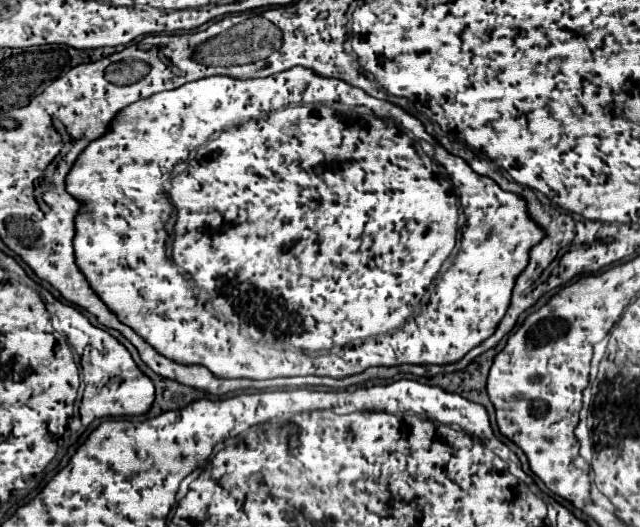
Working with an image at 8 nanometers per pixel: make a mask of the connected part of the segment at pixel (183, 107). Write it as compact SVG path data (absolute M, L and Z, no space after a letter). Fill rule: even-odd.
M293 67L293 69L281 71L281 73L275 73L275 75L269 75L269 77L259 77L259 79L233 79L233 77L227 77L227 75L213 75L213 77L197 79L197 81L193 81L193 83L185 83L185 85L179 87L179 89L163 91L163 93L157 93L157 95L153 95L153 97L141 99L141 101L137 101L137 103L125 107L121 113L117 113L117 117L111 121L107 133L101 135L97 141L91 141L91 143L83 149L83 153L77 157L77 161L73 163L73 167L69 169L69 173L67 173L67 177L65 177L65 189L67 189L67 193L73 195L73 197L81 203L81 209L79 209L79 213L77 213L77 217L75 217L75 237L73 237L73 249L75 249L75 261L77 261L77 267L81 269L81 273L85 273L85 279L89 281L89 287L95 289L95 293L105 301L105 305L107 305L107 307L109 307L109 309L111 309L111 311L125 323L125 325L133 327L133 331L135 331L139 337L143 337L145 341L149 341L149 345L155 345L155 349L157 349L163 357L167 357L167 359L171 359L171 361L175 361L175 363L181 363L181 365L203 365L203 367L207 367L215 377L221 377L221 379L241 379L241 377L243 377L243 379L273 379L273 377L293 377L293 375L325 375L325 377L333 377L333 379L345 379L345 377L363 373L363 371L369 369L369 367L397 367L397 365L405 365L405 363L411 363L411 365L447 365L447 363L457 363L461 357L465 357L465 353L469 353L473 347L481 345L489 335L495 333L499 321L503 319L505 311L509 309L509 301L511 301L511 293L513 293L515 279L519 277L519 273L521 273L521 271L525 269L525 265L529 263L529 251L531 251L533 245L537 245L537 243L545 237L545 231L543 231L543 229L529 217L527 201L525 201L523 197L519 197L519 195L515 195L515 193L509 193L509 191L501 191L501 187L499 187L493 179L475 173L475 171L473 171L461 157L457 157L457 155L452 155L447 152L438 143L435 152L435 159L437 159L437 161L433 161L433 159L421 149L421 145L419 145L417 141L413 141L407 133L403 133L401 129L397 129L397 125L403 127L403 129L407 129L407 131L411 131L411 135L413 135L415 139L419 139L419 141L424 140L435 143L434 138L425 131L423 123L421 123L417 117L413 117L411 113L407 113L405 109L397 107L395 103L391 103L391 101L383 101L383 99L375 99L375 97L367 95L363 89L357 89L357 87L353 87L353 85L347 85L345 81L335 79L335 77L321 77L321 75L317 75L317 73L313 73L311 69L305 69L305 67ZM315 101L343 101L343 103L347 103L347 105L337 105L337 107L333 107L333 105L313 105ZM201 145L205 145L203 151L195 151L195 153L193 153L193 161L187 161L187 163L185 163L185 165L187 165L185 171L181 171L181 173L177 173L177 175L171 177L171 187L169 187L169 197L167 197L165 191L163 191L163 187L161 187L161 183L165 183L165 181L169 179L169 173L171 173L171 169L173 169L177 163L185 161L185 159L189 157L189 153L191 153L193 149L201 147ZM437 163L441 163L441 165L447 169L447 173L449 173L453 185L455 185L457 189L461 189L461 205L463 205L463 209L465 209L465 213L467 213L467 225L461 228L462 236L460 242L463 243L460 248L461 253L457 255L453 266L450 271L445 273L445 275L439 275L439 269L441 269L443 261L451 255L451 251L453 251L453 247L455 247L455 229L457 229L459 211L457 211L457 191L453 189L453 185L449 185L449 177L445 177L445 169L441 169L441 165L437 165ZM173 207L177 209L177 217L175 217L175 227L173 227L171 259L167 259L167 235L165 235L165 231L163 231L163 221L169 219L169 215L173 213ZM431 225L441 225L441 227L435 229L437 233L433 233L433 231L431 231Z

